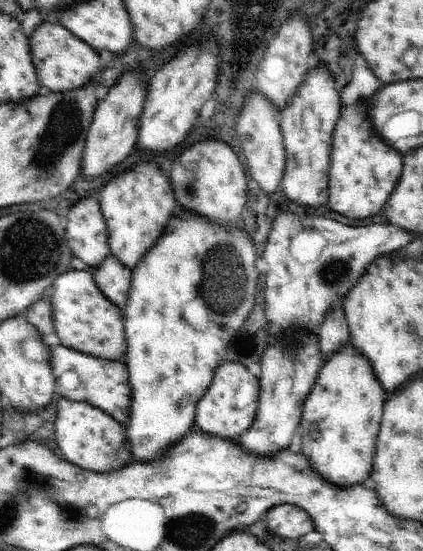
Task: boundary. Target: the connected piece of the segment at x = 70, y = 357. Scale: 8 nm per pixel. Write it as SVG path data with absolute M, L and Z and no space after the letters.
M60 344L50 346L50 365L56 377L57 397L76 402L89 402L93 407L108 413L119 424L128 425L132 389L128 383L128 369L124 363L114 363L86 353L80 354L80 351Z

